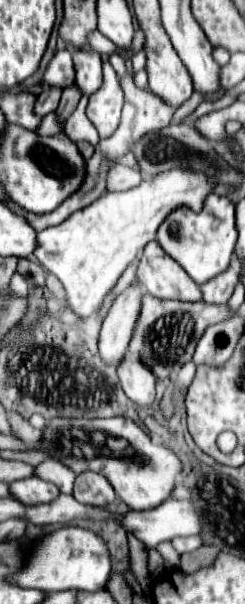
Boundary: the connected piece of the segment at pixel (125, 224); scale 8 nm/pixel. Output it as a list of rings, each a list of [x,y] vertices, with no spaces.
[[[162,172],[132,190],[106,192],[106,196],[90,204],[90,208],[74,212],[74,216],[62,224],[38,232],[38,252],[34,256],[62,282],[68,308],[80,320],[86,320],[100,314],[106,296],[126,266],[134,262],[138,250],[154,240],[158,224],[162,224],[170,210],[178,208],[178,204],[186,204],[194,210],[202,208],[202,200],[214,186],[214,180],[206,180],[206,176],[198,176],[196,172]]]

